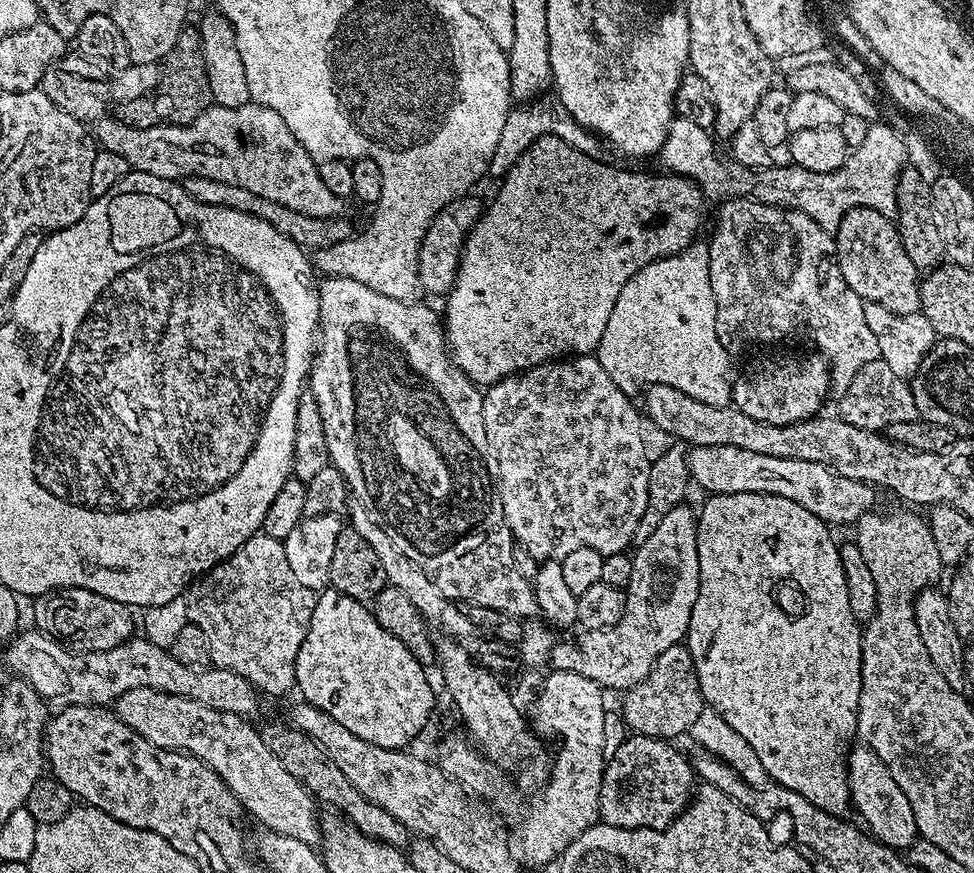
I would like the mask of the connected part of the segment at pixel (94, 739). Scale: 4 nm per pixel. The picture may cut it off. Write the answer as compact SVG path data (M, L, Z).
M86 704L61 708L46 732L46 760L50 768L52 764L51 775L76 798L83 792L108 792L108 784L112 784L112 792L120 784L128 784L128 748L120 744L128 732L124 732L124 723L115 711Z

